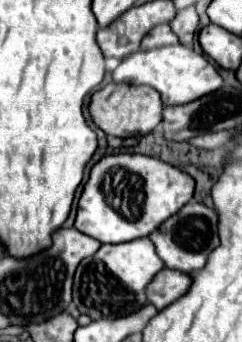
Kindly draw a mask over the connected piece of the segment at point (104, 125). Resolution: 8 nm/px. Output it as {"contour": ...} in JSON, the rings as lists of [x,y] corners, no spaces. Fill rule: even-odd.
{"contour":[[[108,84],[102,90],[92,94],[90,100],[90,116],[98,128],[102,128],[110,136],[126,138],[128,136],[144,136],[150,134],[162,122],[162,100],[156,90],[146,86],[132,88],[132,86],[116,86]]]}

